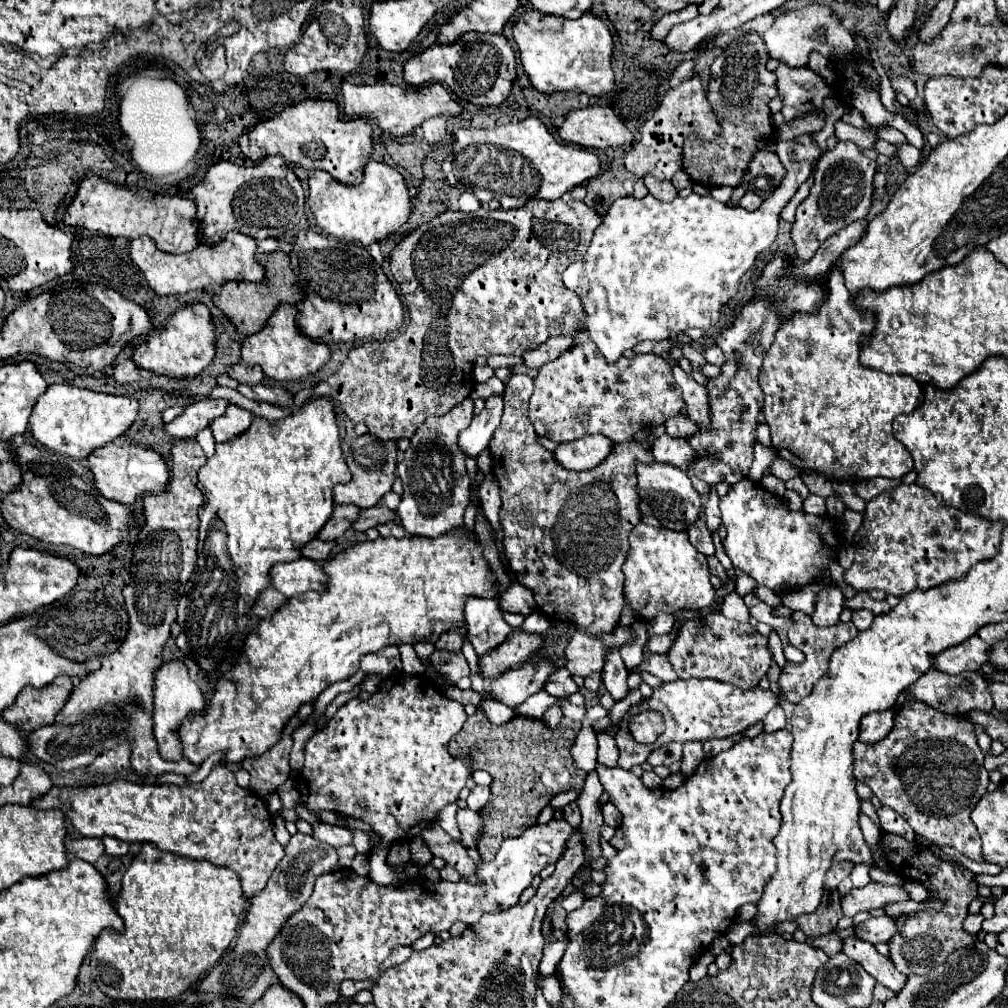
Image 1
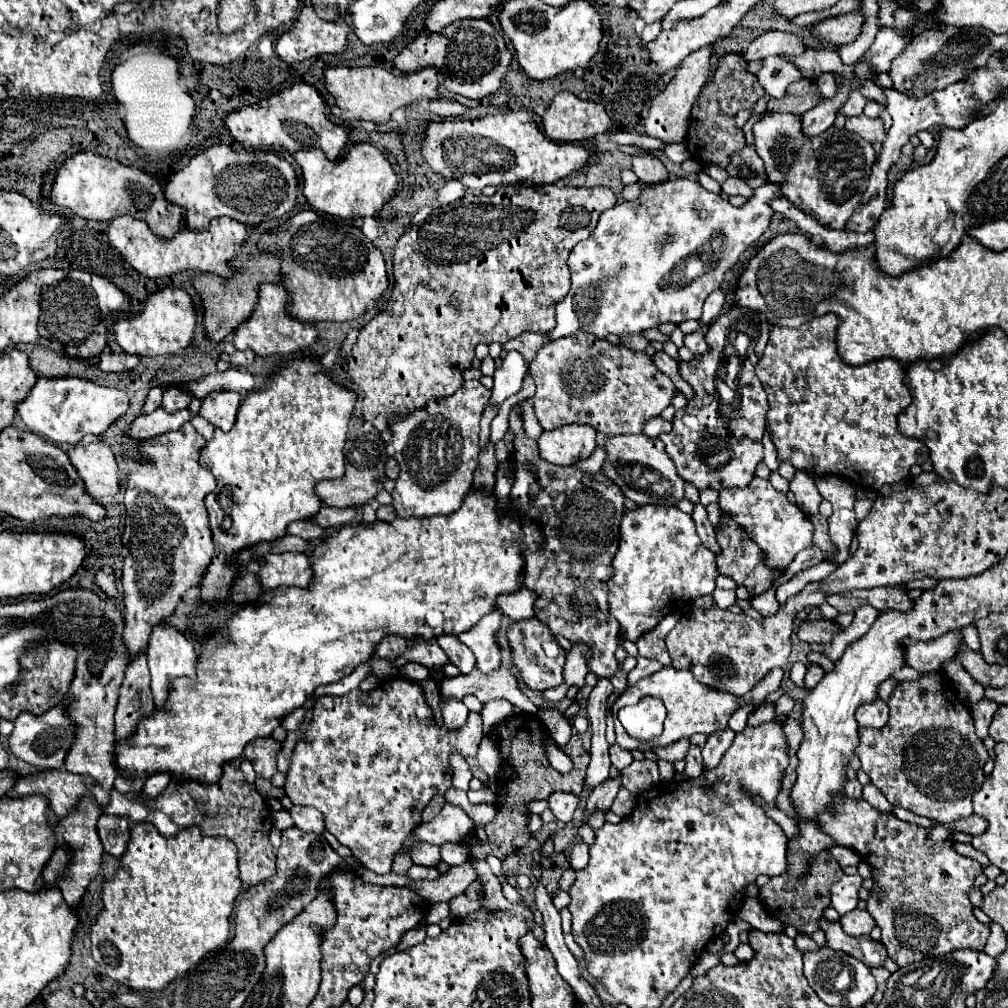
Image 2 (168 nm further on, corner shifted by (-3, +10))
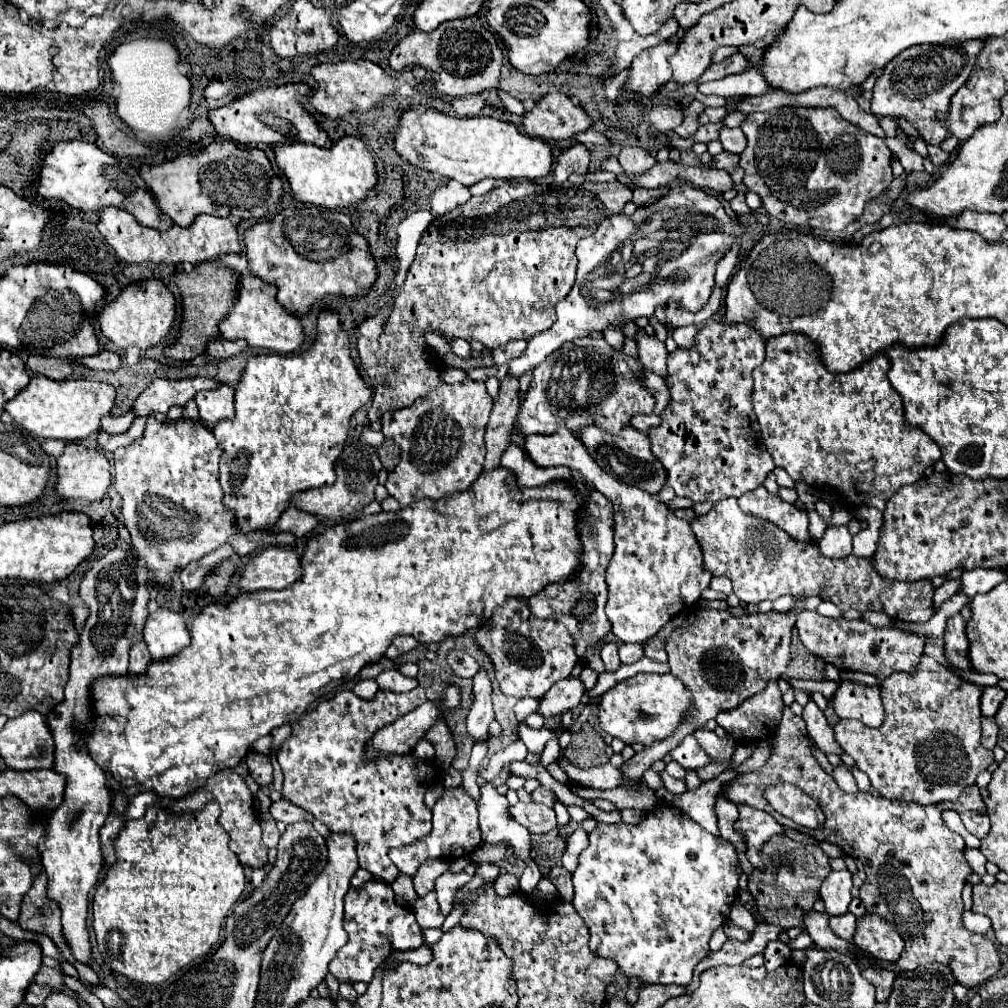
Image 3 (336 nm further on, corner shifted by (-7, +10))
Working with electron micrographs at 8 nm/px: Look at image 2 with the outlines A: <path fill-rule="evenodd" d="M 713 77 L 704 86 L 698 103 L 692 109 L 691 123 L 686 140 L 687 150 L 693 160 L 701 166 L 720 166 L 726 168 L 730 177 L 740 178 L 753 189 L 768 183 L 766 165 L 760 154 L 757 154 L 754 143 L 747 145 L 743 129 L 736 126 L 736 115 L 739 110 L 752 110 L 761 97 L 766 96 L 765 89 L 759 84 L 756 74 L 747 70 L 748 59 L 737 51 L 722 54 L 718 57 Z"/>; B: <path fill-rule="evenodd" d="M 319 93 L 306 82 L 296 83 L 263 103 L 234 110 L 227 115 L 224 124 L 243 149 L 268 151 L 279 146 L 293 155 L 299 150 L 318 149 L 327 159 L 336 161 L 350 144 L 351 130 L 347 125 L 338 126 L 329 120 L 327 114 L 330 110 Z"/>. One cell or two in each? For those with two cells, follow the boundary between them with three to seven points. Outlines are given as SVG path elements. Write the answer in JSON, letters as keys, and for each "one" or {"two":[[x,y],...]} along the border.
{"A":{"two":[[748,145],[745,145],[731,157],[727,168]]},"B":"one"}

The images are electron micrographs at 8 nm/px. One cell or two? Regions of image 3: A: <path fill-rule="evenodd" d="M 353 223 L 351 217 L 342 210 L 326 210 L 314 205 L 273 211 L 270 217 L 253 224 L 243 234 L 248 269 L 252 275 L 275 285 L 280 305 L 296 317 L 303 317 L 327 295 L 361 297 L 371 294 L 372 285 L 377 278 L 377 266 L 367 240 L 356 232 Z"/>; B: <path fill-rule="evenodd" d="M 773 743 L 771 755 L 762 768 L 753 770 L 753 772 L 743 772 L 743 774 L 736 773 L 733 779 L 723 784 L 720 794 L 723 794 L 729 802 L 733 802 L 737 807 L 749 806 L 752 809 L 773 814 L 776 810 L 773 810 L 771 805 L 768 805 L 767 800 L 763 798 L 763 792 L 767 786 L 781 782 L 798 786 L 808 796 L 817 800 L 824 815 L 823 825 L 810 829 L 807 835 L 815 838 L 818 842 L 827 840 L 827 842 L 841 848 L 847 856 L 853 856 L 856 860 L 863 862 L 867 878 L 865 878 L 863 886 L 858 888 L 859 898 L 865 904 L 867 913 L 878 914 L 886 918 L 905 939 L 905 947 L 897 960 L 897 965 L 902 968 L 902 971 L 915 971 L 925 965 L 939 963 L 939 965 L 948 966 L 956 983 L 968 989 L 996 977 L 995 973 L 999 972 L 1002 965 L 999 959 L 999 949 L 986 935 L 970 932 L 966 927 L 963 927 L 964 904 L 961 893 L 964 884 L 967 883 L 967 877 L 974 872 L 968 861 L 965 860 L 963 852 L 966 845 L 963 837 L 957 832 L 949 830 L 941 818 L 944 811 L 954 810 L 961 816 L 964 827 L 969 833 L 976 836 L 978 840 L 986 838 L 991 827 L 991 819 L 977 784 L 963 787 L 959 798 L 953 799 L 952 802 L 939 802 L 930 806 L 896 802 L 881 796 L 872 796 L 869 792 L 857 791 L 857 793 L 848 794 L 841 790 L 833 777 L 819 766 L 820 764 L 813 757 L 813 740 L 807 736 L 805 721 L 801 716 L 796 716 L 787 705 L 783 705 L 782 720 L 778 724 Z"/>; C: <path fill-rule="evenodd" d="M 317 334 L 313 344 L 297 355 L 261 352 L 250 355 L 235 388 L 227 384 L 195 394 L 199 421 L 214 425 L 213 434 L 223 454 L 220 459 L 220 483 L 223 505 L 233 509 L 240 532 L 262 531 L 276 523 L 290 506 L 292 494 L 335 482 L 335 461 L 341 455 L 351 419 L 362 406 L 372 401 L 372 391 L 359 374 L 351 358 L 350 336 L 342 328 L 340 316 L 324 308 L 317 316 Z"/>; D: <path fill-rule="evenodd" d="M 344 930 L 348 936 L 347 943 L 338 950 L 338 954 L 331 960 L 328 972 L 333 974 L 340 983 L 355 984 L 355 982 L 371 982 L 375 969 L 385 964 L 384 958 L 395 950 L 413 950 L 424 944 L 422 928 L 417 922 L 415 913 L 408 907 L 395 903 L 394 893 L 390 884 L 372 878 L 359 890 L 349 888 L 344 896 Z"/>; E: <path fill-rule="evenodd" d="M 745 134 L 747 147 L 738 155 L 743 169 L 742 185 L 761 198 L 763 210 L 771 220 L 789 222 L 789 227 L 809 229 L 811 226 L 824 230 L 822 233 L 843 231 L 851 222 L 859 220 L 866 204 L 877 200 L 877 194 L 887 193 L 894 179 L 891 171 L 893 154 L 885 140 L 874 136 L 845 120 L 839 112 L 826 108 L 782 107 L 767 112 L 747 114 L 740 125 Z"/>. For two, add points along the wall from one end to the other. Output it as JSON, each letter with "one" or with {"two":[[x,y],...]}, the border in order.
{"A":"one","B":"one","C":{"two":[[235,388],[233,416],[220,419],[213,424]]},"D":"one","E":"one"}

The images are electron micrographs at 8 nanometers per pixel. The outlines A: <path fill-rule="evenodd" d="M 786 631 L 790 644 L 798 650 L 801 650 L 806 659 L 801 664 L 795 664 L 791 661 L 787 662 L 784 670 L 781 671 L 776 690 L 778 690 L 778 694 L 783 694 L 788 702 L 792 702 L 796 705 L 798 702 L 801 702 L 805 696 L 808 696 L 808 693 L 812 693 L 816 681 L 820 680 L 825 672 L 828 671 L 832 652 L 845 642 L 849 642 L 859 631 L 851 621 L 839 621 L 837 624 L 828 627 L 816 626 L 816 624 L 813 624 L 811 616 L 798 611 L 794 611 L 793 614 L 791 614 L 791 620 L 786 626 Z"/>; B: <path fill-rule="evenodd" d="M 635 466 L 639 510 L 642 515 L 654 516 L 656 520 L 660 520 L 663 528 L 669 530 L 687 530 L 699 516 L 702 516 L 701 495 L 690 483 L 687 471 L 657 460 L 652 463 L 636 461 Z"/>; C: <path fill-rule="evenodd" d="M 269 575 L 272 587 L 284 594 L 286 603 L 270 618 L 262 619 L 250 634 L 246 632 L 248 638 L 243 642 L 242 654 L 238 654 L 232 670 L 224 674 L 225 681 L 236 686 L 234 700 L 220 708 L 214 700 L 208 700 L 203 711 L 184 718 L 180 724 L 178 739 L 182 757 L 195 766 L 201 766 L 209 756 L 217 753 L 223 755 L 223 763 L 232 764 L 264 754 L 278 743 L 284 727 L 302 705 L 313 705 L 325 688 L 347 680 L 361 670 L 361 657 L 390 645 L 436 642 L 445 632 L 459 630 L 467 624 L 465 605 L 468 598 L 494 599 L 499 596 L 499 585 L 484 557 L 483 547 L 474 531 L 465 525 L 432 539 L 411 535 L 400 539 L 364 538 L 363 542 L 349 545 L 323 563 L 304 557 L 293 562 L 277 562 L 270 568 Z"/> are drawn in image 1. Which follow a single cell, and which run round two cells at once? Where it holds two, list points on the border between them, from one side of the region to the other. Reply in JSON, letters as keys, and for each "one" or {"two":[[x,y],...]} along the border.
{"A":"one","B":"one","C":{"two":[[321,563],[320,567],[326,577],[325,590],[321,593],[311,590],[286,599]]}}

